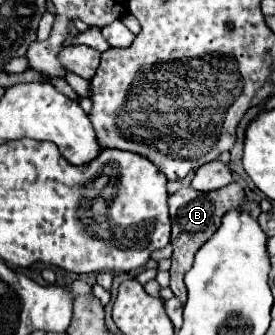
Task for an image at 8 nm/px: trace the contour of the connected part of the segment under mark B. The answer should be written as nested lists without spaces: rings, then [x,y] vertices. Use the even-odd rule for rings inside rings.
[[[229,183],[227,187],[221,187],[217,191],[209,191],[209,193],[201,193],[195,191],[191,187],[183,187],[177,193],[169,195],[169,213],[171,213],[171,221],[173,221],[173,233],[171,233],[171,245],[173,245],[173,265],[171,265],[171,291],[175,293],[177,299],[185,301],[187,299],[187,289],[183,283],[183,275],[189,271],[189,267],[193,265],[193,255],[197,253],[197,249],[213,235],[213,231],[217,231],[217,227],[221,225],[221,215],[225,215],[225,211],[243,205],[245,195],[243,189],[237,183]]]

